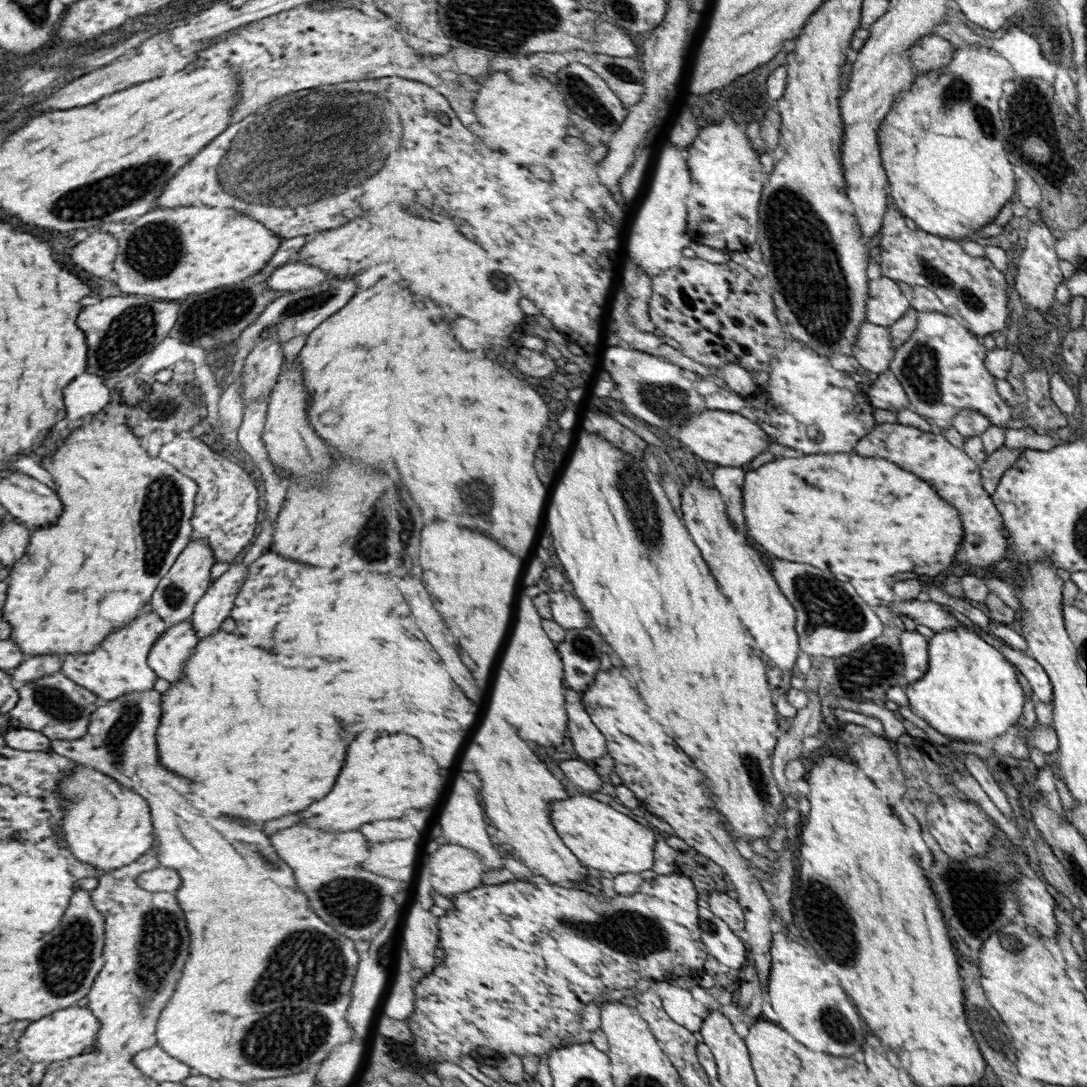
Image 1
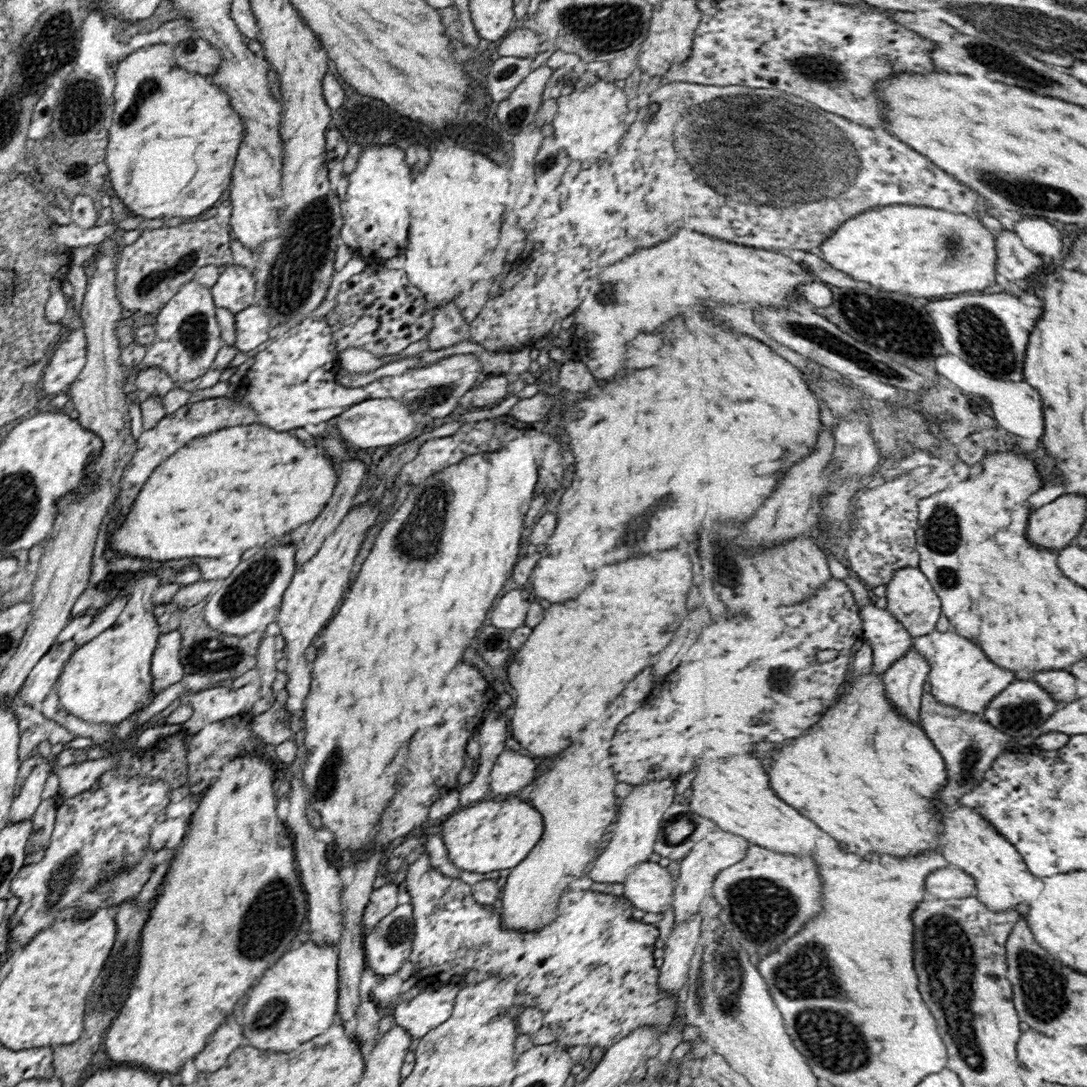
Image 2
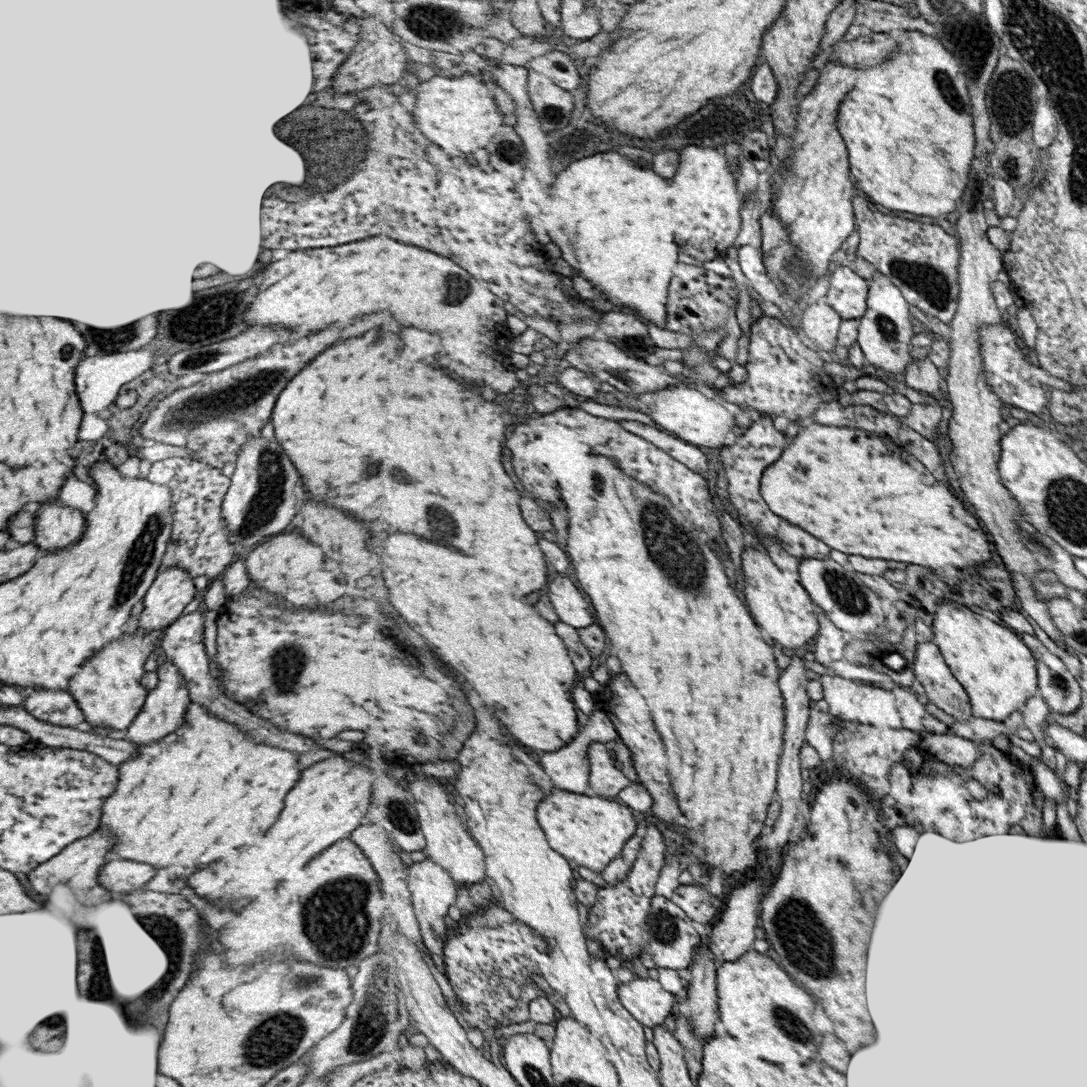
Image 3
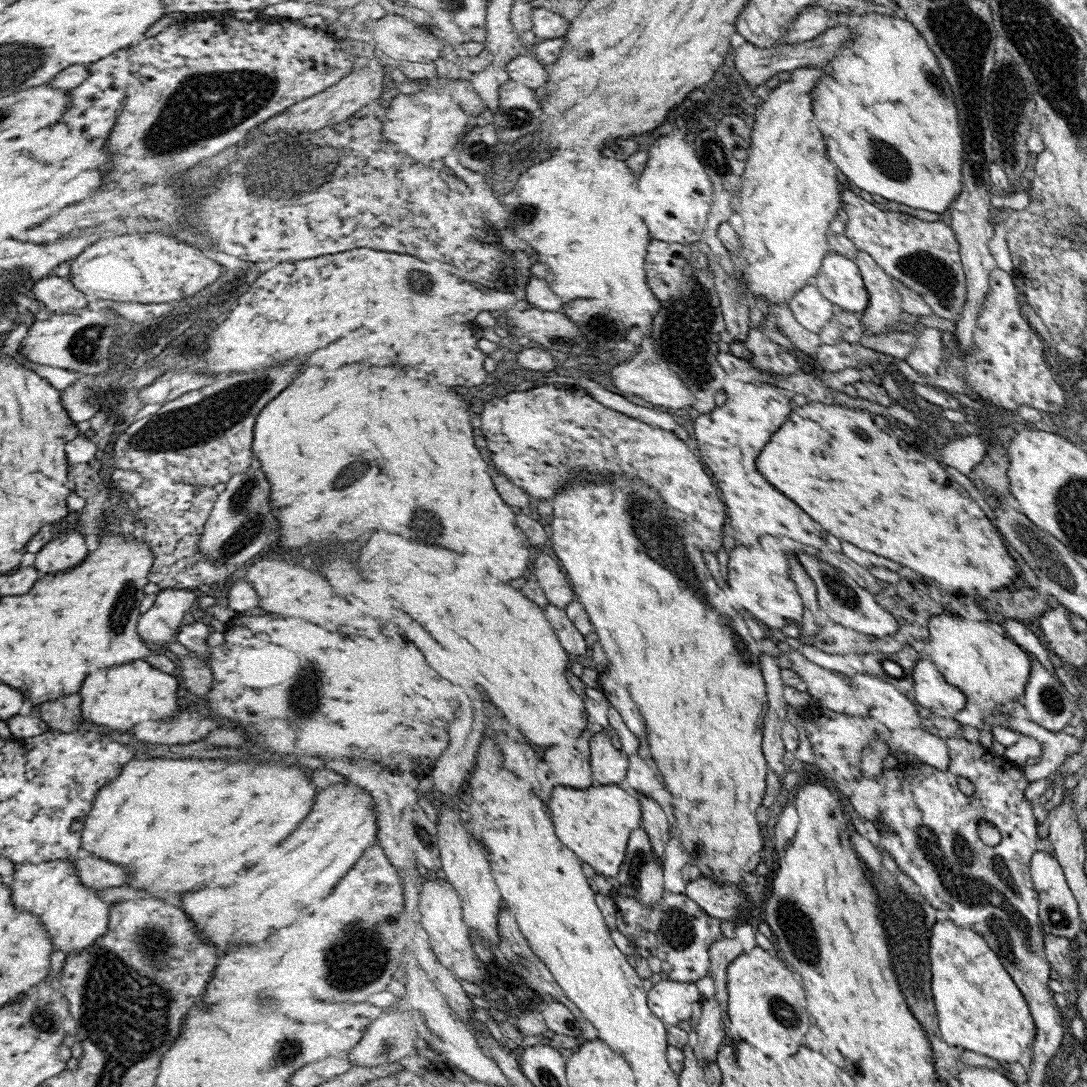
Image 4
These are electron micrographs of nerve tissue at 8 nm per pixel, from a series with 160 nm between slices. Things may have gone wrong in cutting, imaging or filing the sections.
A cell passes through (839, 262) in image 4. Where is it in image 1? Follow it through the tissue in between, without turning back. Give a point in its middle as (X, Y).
(889, 304)

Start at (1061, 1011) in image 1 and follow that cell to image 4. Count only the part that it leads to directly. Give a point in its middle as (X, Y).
(977, 1005)

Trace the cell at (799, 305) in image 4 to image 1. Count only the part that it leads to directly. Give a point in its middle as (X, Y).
(876, 351)

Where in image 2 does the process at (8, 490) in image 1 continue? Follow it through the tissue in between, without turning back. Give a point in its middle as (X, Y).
(1056, 525)

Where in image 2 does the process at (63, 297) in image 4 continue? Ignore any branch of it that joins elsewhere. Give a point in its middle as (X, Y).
(1013, 258)

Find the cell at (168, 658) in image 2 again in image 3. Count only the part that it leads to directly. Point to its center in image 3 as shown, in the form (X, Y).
(932, 668)

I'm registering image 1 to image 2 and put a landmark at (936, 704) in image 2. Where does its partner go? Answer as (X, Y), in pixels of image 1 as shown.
(153, 705)

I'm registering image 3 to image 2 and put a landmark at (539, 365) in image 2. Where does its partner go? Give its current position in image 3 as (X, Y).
(546, 359)

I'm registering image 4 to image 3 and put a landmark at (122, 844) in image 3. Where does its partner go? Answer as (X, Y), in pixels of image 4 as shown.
(124, 840)

